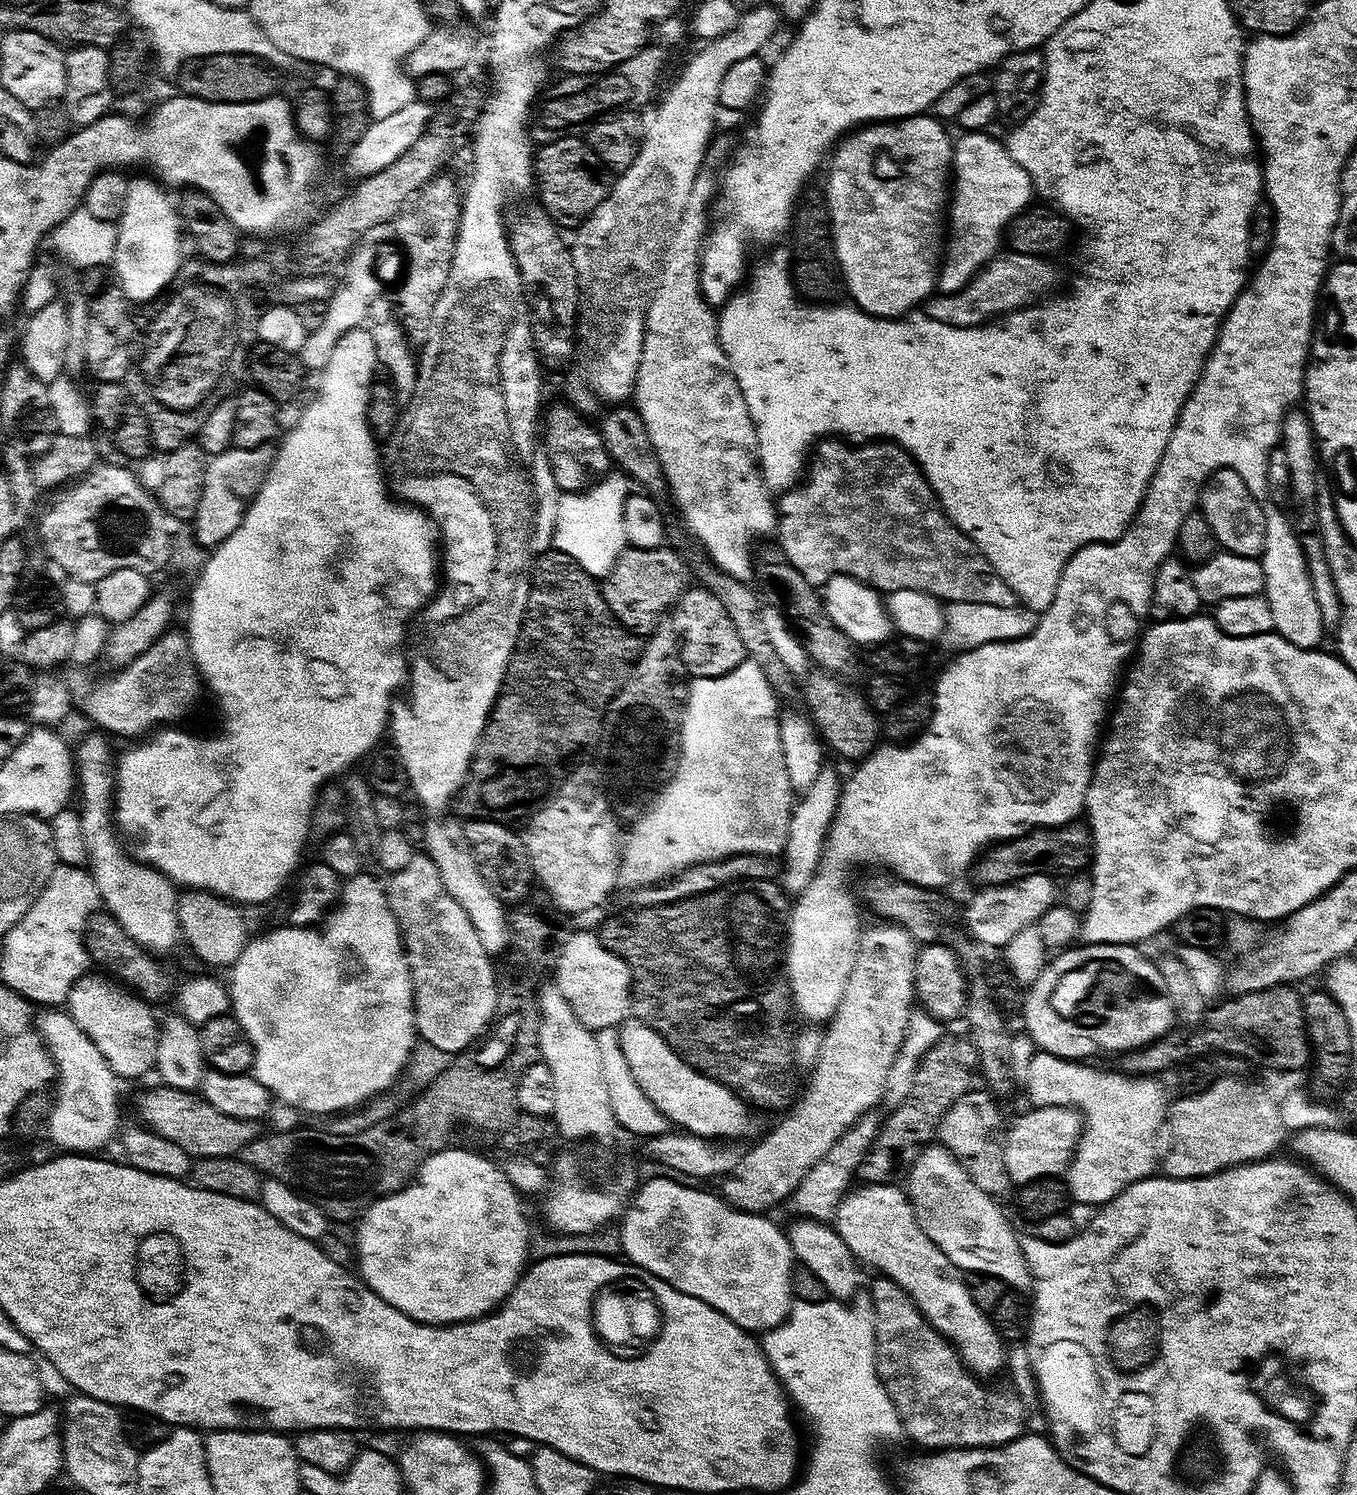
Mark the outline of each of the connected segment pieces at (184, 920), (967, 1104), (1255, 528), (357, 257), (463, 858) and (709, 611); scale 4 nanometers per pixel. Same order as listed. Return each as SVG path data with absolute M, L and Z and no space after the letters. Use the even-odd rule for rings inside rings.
M203 890L185 891L179 897L178 911L183 943L209 969L231 969L250 939L250 931L244 925L244 916L240 913L243 911L233 901Z
M969 1090L946 1110L939 1123L938 1139L940 1138L939 1143L959 1160L974 1183L982 1186L982 1190L989 1196L1000 1198L1000 1195L1010 1188L1010 1181L1004 1169L1001 1149L994 1141L988 1140L988 1128L999 1126L1000 1112L996 1109L992 1092L983 1091Z
M1219 468L1202 492L1202 513L1209 522L1221 549L1242 557L1259 557L1265 546L1265 514L1263 505L1253 498L1246 482L1229 468Z
M393 221L379 223L373 229L368 230L365 239L354 246L353 250L347 255L344 266L345 284L340 285L333 291L328 298L325 308L321 313L319 325L307 333L305 344L298 353L305 369L314 370L314 372L323 371L324 367L333 354L334 346L343 334L350 329L361 327L366 321L365 318L372 304L379 298L382 292L382 282L375 276L372 270L374 262L374 246L376 242L386 242L392 240L396 235L396 226Z
M440 820L434 829L428 828L424 832L424 844L426 855L438 866L438 874L442 878L442 886L466 910L474 930L478 934L478 942L482 942L484 949L489 954L497 954L509 947L509 923L506 915L506 908L501 900L498 899L486 884L486 879L479 872L479 866L476 862L476 854L467 838L464 837L464 829L461 821Z
M692 586L680 595L671 609L670 623L676 635L682 662L693 677L721 676L734 670L746 659L742 638L738 638L738 630L734 630L734 622L730 622L726 606L722 606L722 602L708 588Z

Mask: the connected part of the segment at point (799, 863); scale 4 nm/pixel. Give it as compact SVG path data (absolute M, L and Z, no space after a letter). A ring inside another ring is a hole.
M823 768L810 788L801 793L800 799L793 805L792 816L788 821L788 836L785 844L784 859L786 866L782 866L778 882L789 897L800 896L801 892L810 886L820 867L820 860L824 853L824 843L828 839L828 830L839 804L840 778Z

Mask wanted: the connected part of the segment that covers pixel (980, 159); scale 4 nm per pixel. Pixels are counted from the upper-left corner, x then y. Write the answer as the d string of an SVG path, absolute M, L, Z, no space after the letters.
M965 131L952 150L954 183L950 188L950 207L946 212L946 243L942 249L938 288L941 293L961 291L1002 248L1002 237L1013 218L1033 203L1032 180L1014 162L1007 147L987 131Z

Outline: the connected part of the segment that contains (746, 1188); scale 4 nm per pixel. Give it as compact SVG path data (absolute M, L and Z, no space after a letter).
M880 922L877 924L877 928L865 927L860 933L860 946L856 949L856 961L850 970L850 978L846 982L846 990L838 1002L836 1013L827 1021L826 1027L828 1027L828 1033L823 1033L820 1041L820 1052L817 1054L817 1064L813 1066L810 1075L807 1077L806 1081L808 1081L808 1085L805 1086L804 1094L801 1096L800 1101L798 1101L798 1098L795 1103L781 1115L785 1116L773 1126L772 1130L762 1140L758 1141L748 1153L745 1154L744 1152L743 1155L739 1157L737 1164L731 1172L723 1177L724 1192L722 1191L722 1196L732 1207L741 1208L743 1212L768 1214L771 1213L770 1210L775 1204L780 1204L783 1200L785 1203L785 1201L791 1197L792 1193L796 1191L796 1187L802 1182L802 1178L806 1178L808 1171L831 1150L834 1146L834 1142L838 1142L838 1138L842 1138L842 1134L848 1131L857 1120L861 1119L861 1117L867 1113L864 1111L866 1111L867 1108L874 1107L885 1095L884 1079L887 1076L887 1071L891 1069L891 1064L894 1062L896 1055L899 1054L903 1035L906 1034L907 1022L914 1011L914 983L916 981L916 954L918 944L913 940L911 934L900 927L899 924L889 922Z

